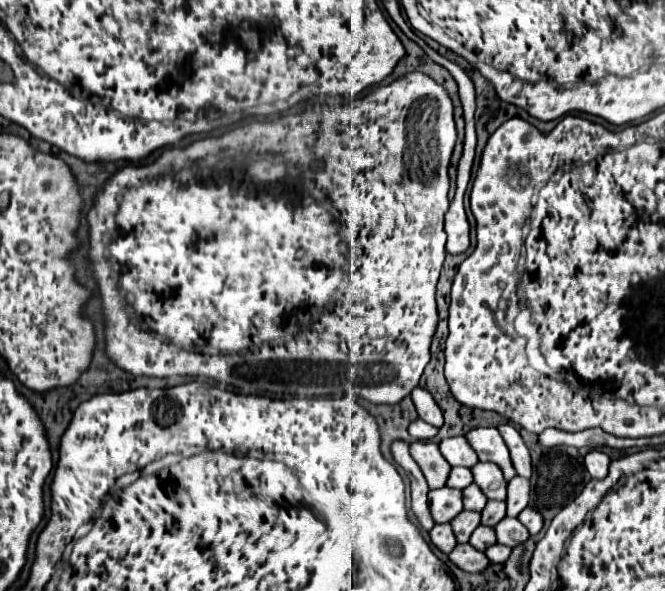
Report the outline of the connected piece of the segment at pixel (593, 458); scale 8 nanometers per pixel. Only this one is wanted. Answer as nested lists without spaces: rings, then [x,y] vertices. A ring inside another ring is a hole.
[[[589,451],[585,455],[585,467],[593,479],[605,479],[607,477],[607,467],[609,467],[609,457],[601,451]]]

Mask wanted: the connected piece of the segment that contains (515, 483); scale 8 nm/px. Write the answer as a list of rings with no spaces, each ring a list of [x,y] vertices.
[[[513,477],[507,485],[507,517],[517,517],[529,503],[529,479]]]

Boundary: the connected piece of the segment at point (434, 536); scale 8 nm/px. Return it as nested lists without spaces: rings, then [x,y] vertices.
[[[449,523],[435,525],[435,527],[429,531],[429,537],[431,537],[431,543],[433,543],[439,551],[443,551],[443,553],[451,553],[453,547],[457,545],[455,535],[453,535]]]

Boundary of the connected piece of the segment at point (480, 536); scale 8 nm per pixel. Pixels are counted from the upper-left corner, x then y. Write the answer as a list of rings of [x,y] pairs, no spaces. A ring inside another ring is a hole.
[[[479,525],[479,527],[473,531],[469,543],[471,543],[477,551],[485,551],[485,549],[491,547],[493,543],[497,543],[497,539],[495,539],[495,531],[493,531],[491,527]]]

